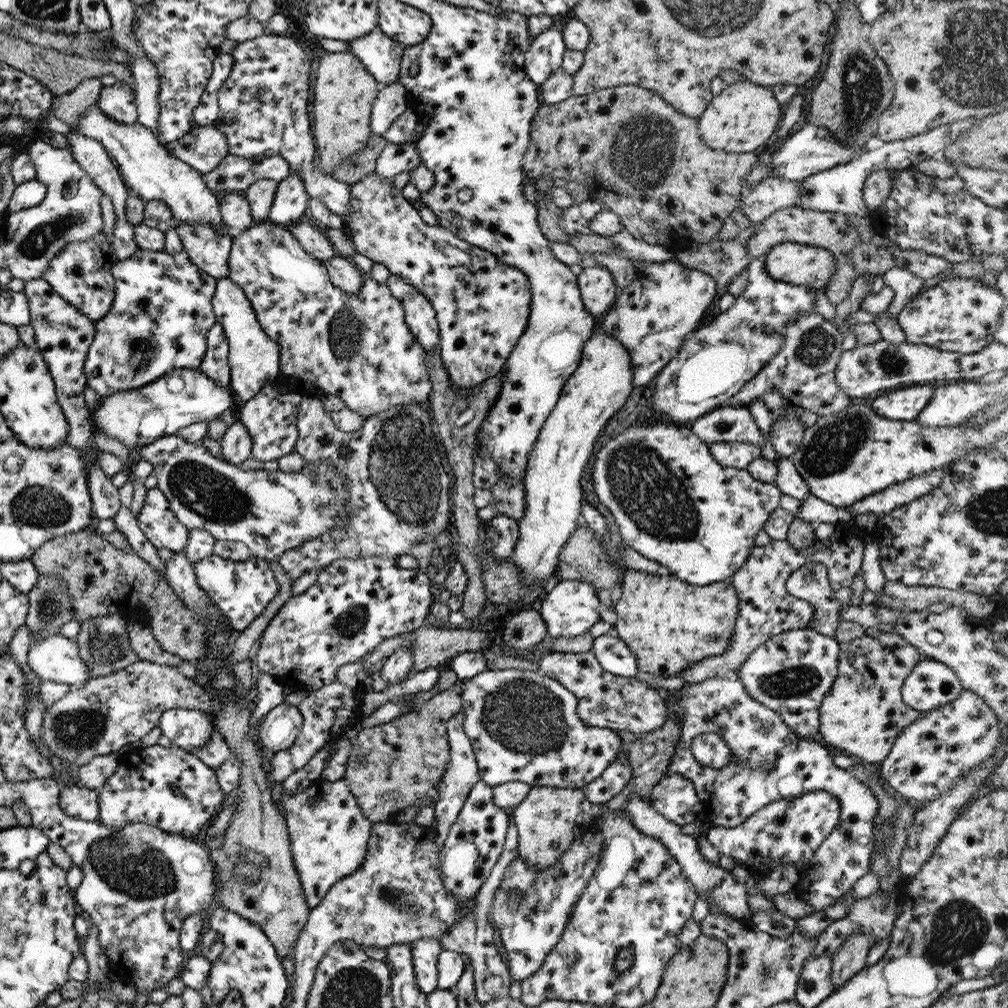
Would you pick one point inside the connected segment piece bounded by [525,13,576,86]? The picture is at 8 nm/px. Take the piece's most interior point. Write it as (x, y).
(545, 55)

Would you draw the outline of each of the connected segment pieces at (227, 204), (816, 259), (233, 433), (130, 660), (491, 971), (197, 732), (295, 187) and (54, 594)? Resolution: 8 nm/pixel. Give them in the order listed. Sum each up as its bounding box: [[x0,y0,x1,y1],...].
[[219,192,256,233],[763,242,835,290],[219,420,253,465],[75,613,139,678],[439,822,519,1006],[158,708,215,751],[268,168,311,227],[25,573,75,639]]

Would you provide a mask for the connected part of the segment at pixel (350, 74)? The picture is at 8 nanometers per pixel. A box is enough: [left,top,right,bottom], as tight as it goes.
[314,52,379,176]

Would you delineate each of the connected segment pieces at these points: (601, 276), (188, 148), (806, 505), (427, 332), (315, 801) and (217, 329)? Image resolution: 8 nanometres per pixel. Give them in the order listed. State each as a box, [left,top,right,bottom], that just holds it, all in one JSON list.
[[577,264,618,317],[169,125,229,175],[798,496,852,528],[386,274,439,352],[277,778,373,907],[200,322,229,387]]

